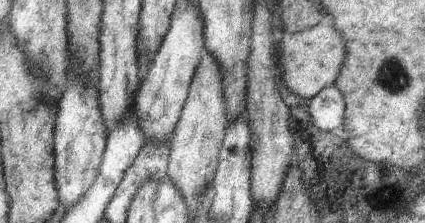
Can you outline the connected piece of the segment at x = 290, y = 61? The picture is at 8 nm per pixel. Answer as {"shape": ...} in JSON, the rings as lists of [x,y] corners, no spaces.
{"shape":[[[318,23],[311,29],[299,33],[284,32],[284,38],[278,44],[278,62],[283,71],[283,80],[287,90],[306,100],[315,97],[322,89],[334,86],[344,64],[344,38],[332,26]]]}

